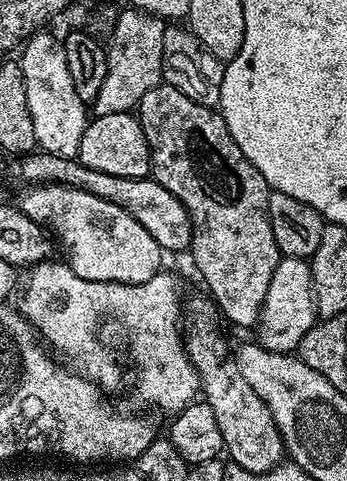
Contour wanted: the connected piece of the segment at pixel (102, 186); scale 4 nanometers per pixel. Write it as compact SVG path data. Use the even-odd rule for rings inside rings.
M32 152L23 159L20 166L20 174L28 184L47 184L56 182L60 186L73 186L79 190L90 192L102 200L110 200L110 204L118 204L122 212L134 216L150 236L154 236L161 251L184 250L192 245L192 221L182 208L178 196L174 192L166 192L162 184L149 176L146 178L131 178L130 176L109 176L106 172L94 172L92 168L86 168L79 160L66 156L54 156L43 152Z

